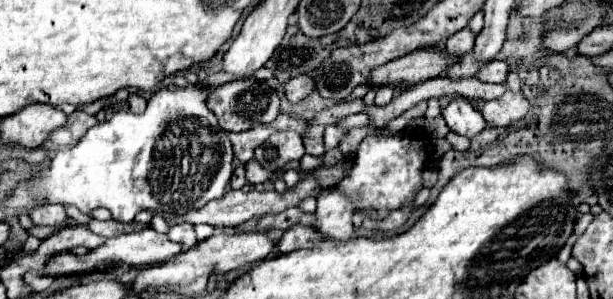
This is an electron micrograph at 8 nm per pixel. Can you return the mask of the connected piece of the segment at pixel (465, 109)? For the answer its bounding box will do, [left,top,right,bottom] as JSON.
[442,97,488,137]

